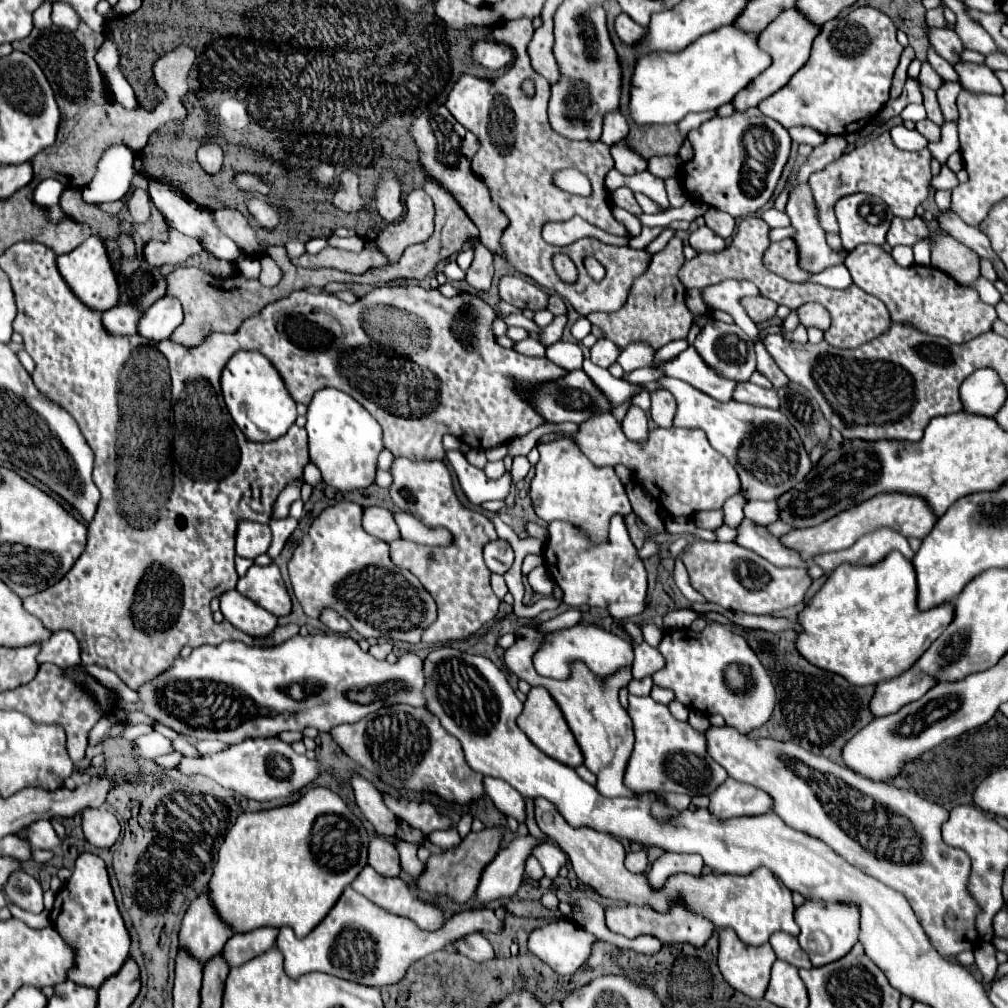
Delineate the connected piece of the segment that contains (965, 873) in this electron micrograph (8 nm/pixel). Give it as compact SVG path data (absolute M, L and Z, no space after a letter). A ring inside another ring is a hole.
M711 725L705 731L705 737L709 757L713 757L729 777L767 791L775 801L773 811L789 827L821 839L863 873L873 875L887 887L903 893L933 947L937 947L943 957L955 957L961 951L975 949L979 943L975 919L981 913L981 907L969 893L969 855L949 847L941 837L941 825L949 819L947 809L913 791L861 779L847 767L837 765L827 757L813 755L793 741L769 737L751 739L729 725ZM781 755L791 761L803 761L815 771L817 779L813 779L813 789L781 761Z

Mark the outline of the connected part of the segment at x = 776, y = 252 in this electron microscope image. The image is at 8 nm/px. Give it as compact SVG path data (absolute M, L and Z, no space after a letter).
M791 237L771 243L763 255L763 263L783 279L811 279L811 273L799 267L799 247Z

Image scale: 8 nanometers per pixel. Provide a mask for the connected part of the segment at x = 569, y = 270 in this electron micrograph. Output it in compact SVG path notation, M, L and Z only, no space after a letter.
M557 253L558 259L553 259L553 265L555 265L555 271L557 275L563 279L566 283L574 283L578 277L578 271L572 261L569 261L569 257L563 253Z

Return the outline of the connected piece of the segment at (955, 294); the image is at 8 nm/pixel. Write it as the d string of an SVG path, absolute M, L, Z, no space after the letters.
M855 247L845 259L845 267L849 269L855 285L863 287L863 291L879 297L887 305L893 323L909 325L921 333L937 335L953 343L965 343L991 331L993 323L997 321L995 307L985 305L975 289L957 283L953 277L933 267L901 267L883 247Z

